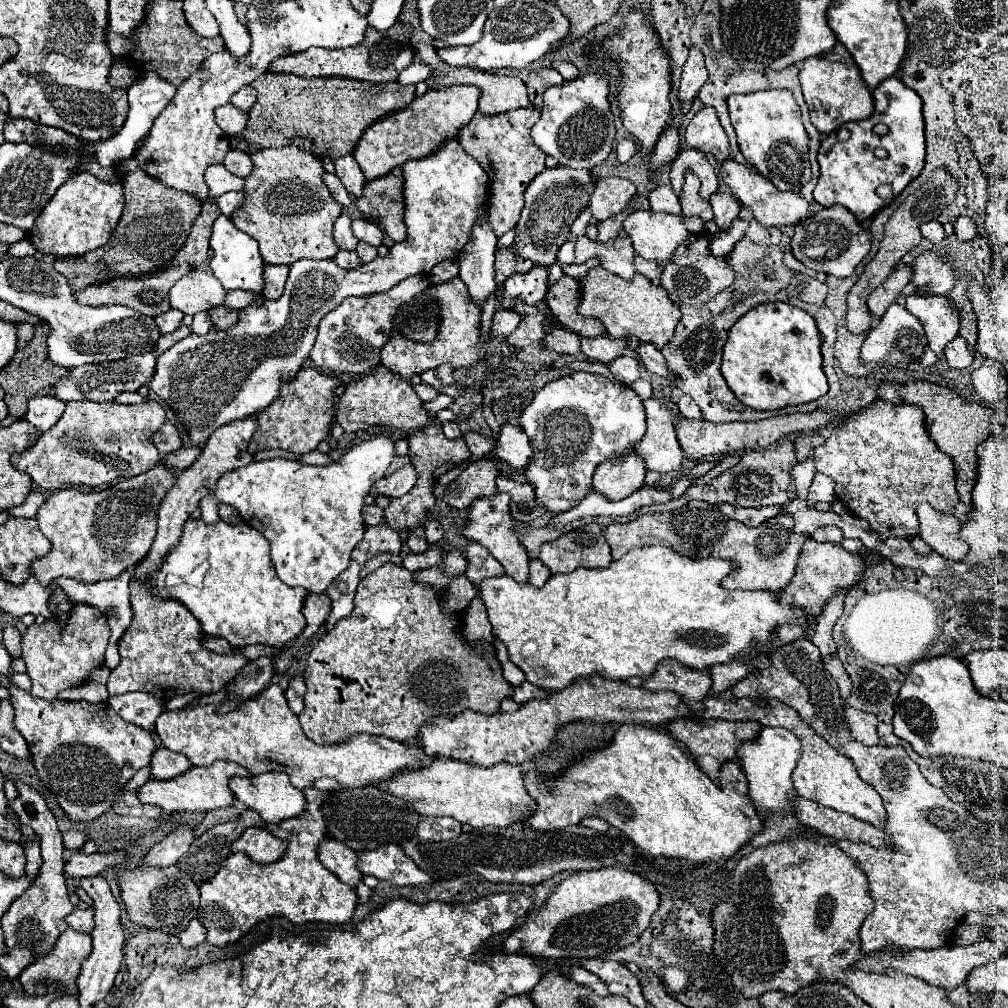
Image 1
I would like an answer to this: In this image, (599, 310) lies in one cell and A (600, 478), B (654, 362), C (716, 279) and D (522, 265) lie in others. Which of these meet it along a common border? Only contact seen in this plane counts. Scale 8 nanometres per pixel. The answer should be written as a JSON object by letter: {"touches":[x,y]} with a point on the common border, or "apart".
{"A":"apart","B":{"touches":[651,344]},"C":{"touches":[667,294]},"D":"apart"}

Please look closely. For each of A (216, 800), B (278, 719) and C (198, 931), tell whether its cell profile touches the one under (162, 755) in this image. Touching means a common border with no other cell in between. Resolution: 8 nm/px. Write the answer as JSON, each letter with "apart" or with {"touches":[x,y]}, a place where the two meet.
{"A":{"touches":[171,778]},"B":{"touches":[179,752]},"C":"apart"}

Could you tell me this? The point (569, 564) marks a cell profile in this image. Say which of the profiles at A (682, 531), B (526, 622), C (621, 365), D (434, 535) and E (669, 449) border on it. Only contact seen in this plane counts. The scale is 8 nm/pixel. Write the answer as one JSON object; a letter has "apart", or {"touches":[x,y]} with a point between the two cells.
{"A":{"touches":[607,543]},"B":{"touches":[584,567]},"C":"apart","D":"apart","E":"apart"}

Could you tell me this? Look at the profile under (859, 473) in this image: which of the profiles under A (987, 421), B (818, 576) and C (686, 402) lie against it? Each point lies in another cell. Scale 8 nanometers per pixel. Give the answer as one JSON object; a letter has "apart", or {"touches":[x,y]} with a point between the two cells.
{"A":{"touches":[924,423]},"B":"apart","C":"apart"}

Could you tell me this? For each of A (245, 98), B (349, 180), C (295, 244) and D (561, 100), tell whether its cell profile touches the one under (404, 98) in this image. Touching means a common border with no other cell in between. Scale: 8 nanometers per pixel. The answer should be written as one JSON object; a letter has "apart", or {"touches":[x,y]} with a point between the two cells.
{"A":{"touches":[256,96]},"B":{"touches":[343,155]},"C":{"touches":[289,144]},"D":"apart"}

